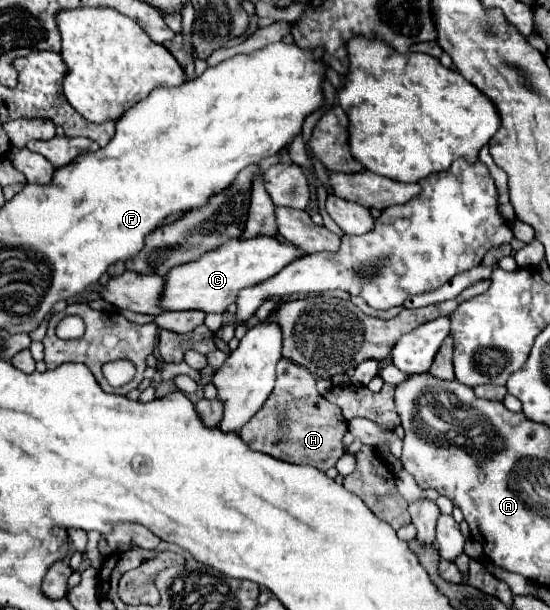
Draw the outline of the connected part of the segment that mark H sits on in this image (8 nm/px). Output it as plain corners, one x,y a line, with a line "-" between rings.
280,359
276,367
276,387
270,395
270,399
264,403
264,407
240,429
242,441
252,449
260,451
272,457
278,457
280,461
296,463
296,465
314,465
318,471
328,471
330,467
336,465
336,461
344,455
344,443
342,437
348,431
348,423
342,417
342,411
338,405
326,401
318,391
316,391
316,379
306,367
300,367
288,359

